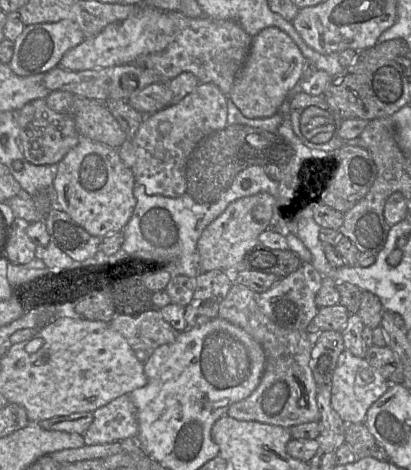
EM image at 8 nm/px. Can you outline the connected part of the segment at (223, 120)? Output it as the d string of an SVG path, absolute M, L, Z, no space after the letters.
M200 83L177 104L145 115L134 138L125 140L118 148L122 162L132 171L135 182L144 186L147 195L177 198L186 192L186 167L191 153L205 137L227 126L227 97L215 84Z

